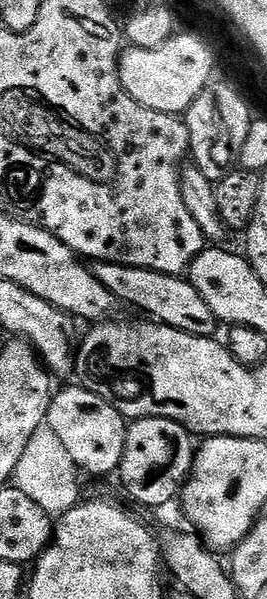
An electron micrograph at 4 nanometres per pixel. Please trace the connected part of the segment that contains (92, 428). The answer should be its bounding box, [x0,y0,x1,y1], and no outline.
[46,387,128,477]

